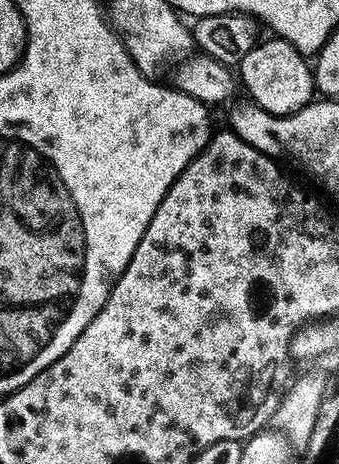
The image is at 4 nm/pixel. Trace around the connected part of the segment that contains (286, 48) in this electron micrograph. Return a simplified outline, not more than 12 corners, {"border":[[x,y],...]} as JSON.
{"border":[[279,38],[238,65],[247,99],[272,116],[312,103],[314,68]]}

